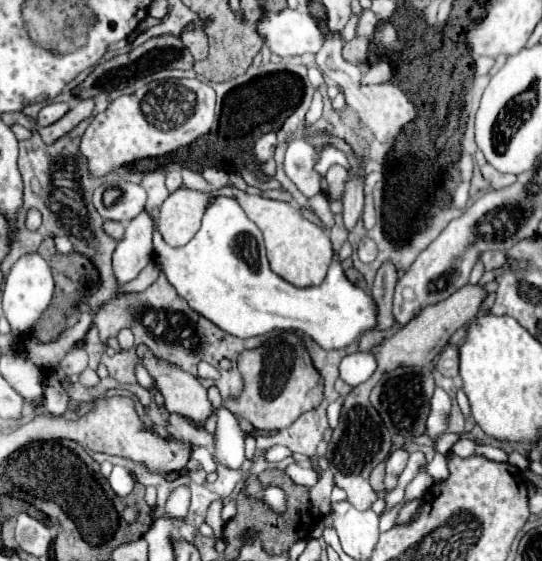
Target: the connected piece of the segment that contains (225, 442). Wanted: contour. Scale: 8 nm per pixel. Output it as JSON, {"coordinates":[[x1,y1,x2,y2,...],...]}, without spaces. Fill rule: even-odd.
{"coordinates":[[221,407,217,411,213,459,229,469,241,469,241,465,245,461,243,439,245,439,245,433,239,429,233,413,227,411,225,407]]}

